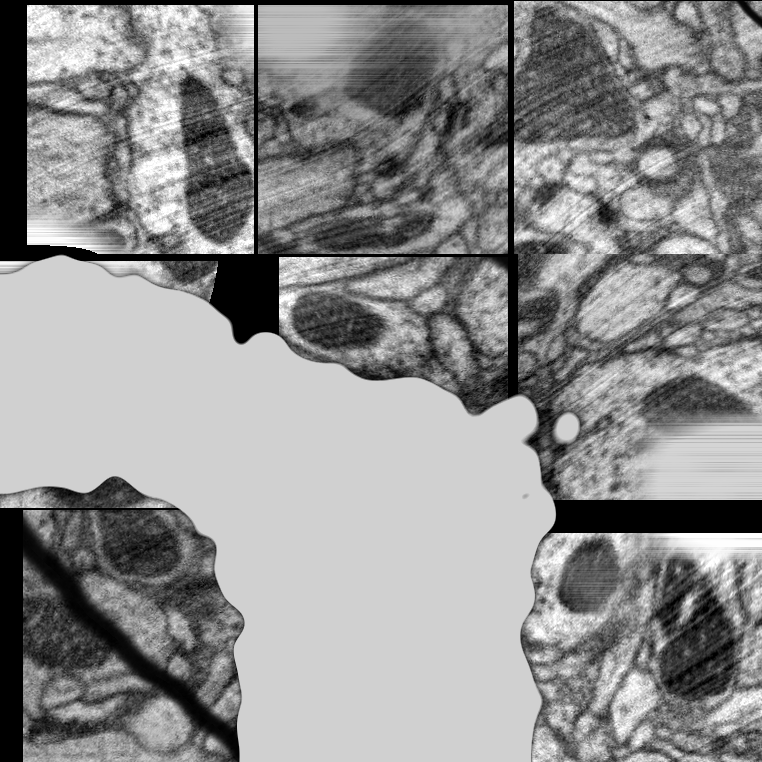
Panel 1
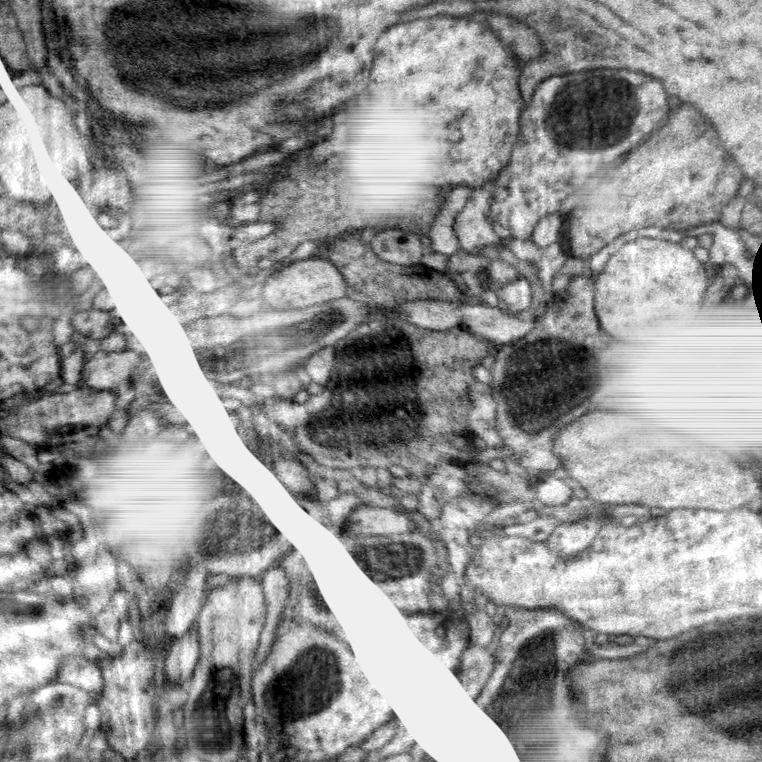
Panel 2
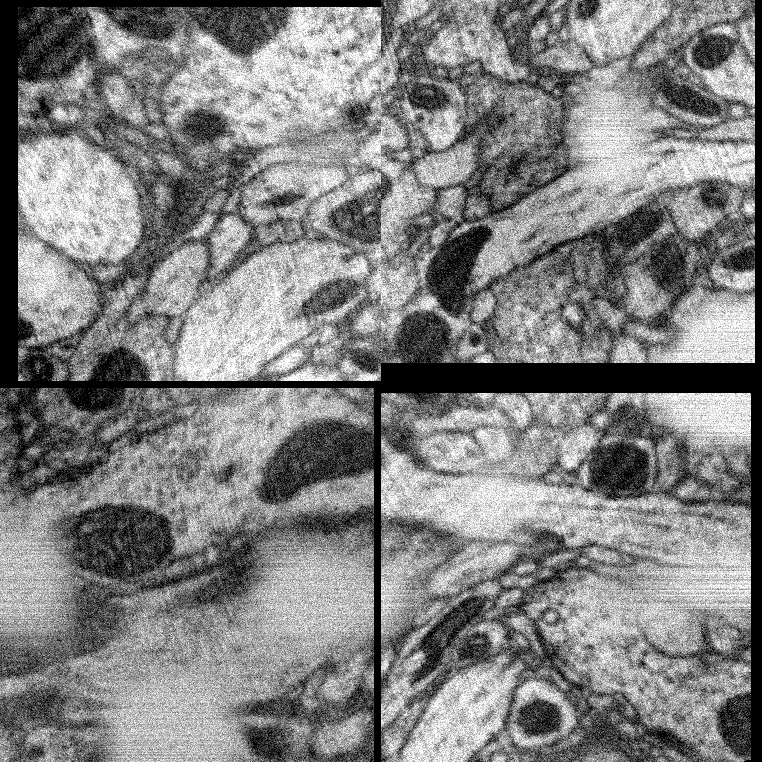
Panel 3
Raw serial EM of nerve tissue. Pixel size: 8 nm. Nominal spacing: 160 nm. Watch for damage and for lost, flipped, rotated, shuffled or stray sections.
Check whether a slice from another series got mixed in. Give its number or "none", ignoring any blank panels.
none

